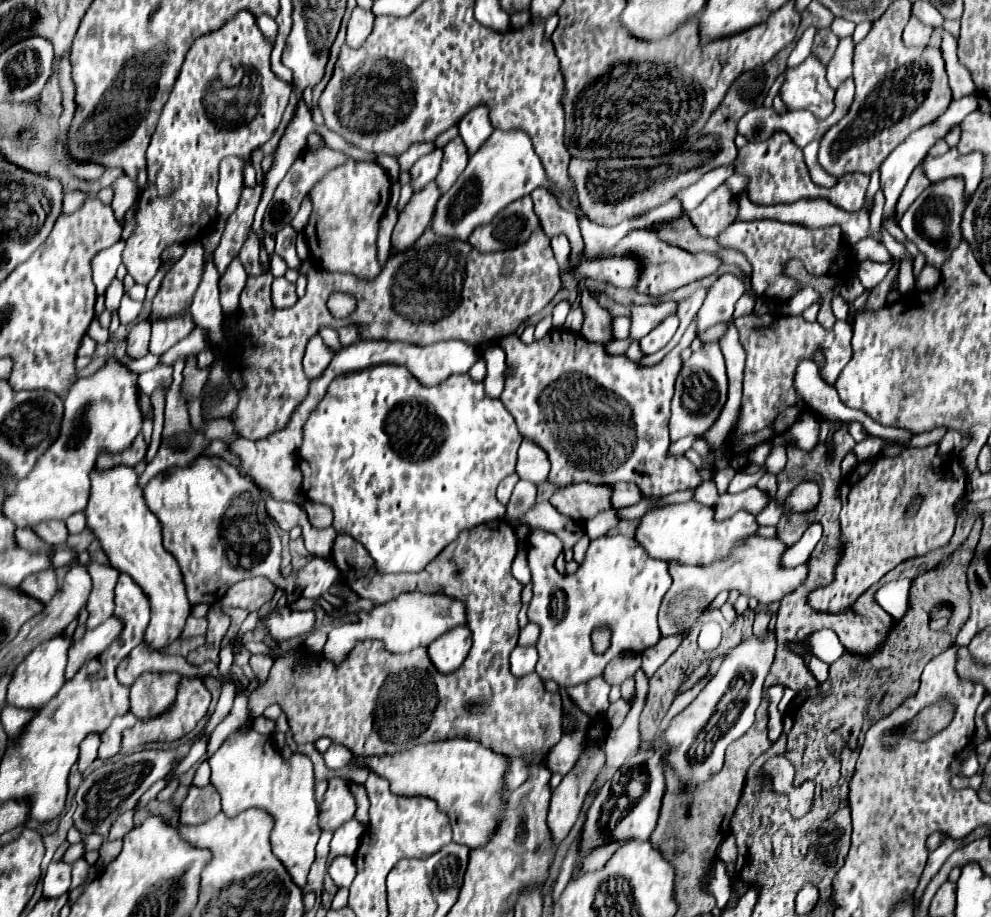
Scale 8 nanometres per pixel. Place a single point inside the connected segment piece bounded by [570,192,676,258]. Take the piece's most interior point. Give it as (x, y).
(598, 239)

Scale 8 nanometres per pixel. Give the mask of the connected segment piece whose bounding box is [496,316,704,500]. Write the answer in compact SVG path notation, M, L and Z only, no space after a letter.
M696 316L686 328L680 344L670 354L666 354L666 358L660 364L652 368L638 366L636 362L630 362L622 354L610 356L606 354L602 344L590 344L580 334L568 332L564 328L552 330L540 342L536 340L530 346L522 344L522 340L516 334L500 338L496 344L500 344L506 350L508 368L512 368L512 374L506 378L502 402L506 410L514 416L520 434L536 442L538 446L544 446L552 462L548 482L562 488L578 482L612 484L618 480L632 480L638 486L644 500L662 498L678 490L698 488L704 480L698 474L696 466L686 456L680 458L666 456L670 446L670 436L668 436L670 400L674 396L674 382L682 366L680 352L686 346L690 346L694 338L696 338Z

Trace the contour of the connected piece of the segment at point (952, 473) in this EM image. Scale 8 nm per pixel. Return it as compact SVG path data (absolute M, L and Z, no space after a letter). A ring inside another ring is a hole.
M938 444L898 456L882 454L876 458L874 468L869 462L859 463L845 481L850 485L856 481L856 484L842 498L842 556L836 564L832 584L808 596L808 606L814 606L814 610L842 612L900 562L948 544L954 534L956 504L966 492L966 470L960 458L954 454L938 454ZM914 500L920 500L920 508L914 516L908 516Z

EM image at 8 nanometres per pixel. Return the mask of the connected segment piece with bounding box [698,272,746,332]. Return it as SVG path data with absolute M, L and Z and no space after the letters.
M722 274L708 290L708 296L698 312L698 332L704 332L706 328L728 322L734 312L734 304L738 298L746 292L744 280L736 274Z

